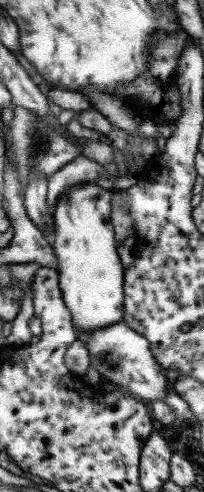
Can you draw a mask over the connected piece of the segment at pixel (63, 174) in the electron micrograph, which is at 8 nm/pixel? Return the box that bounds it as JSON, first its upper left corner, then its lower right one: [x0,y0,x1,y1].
[48,154,107,208]

